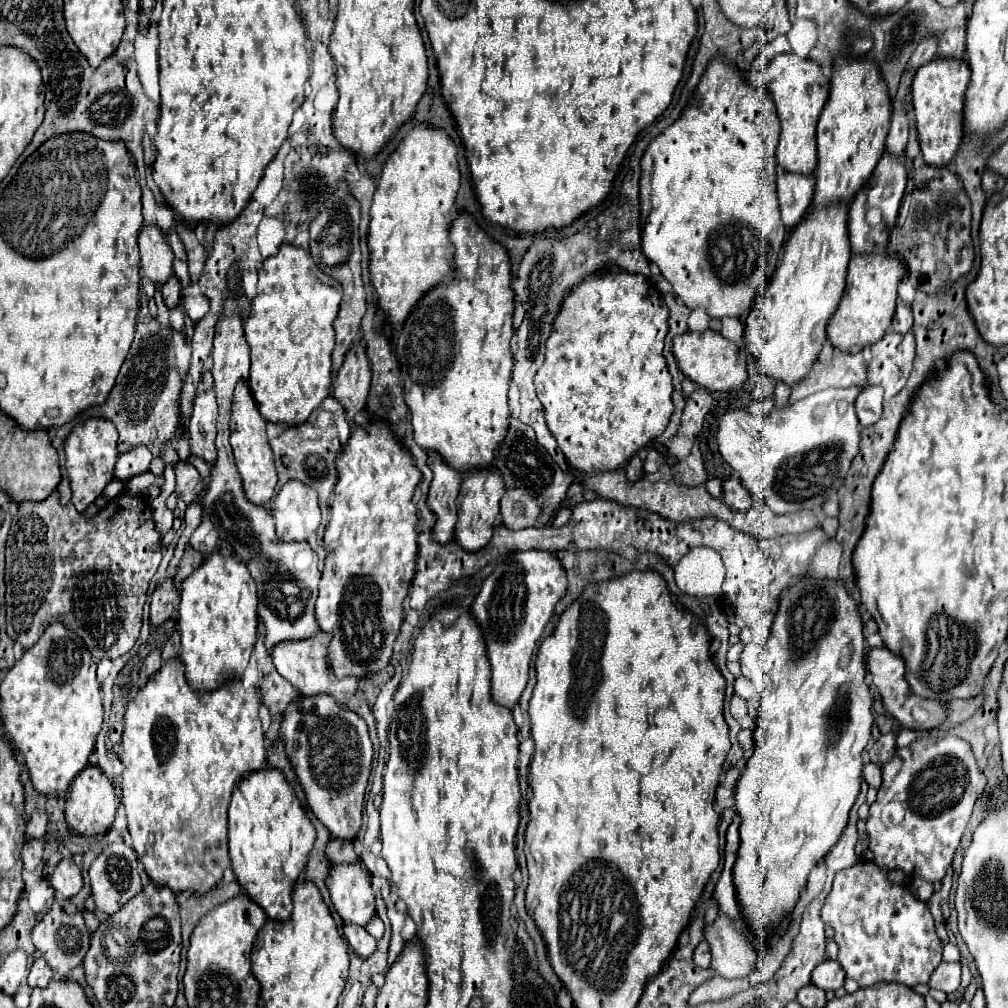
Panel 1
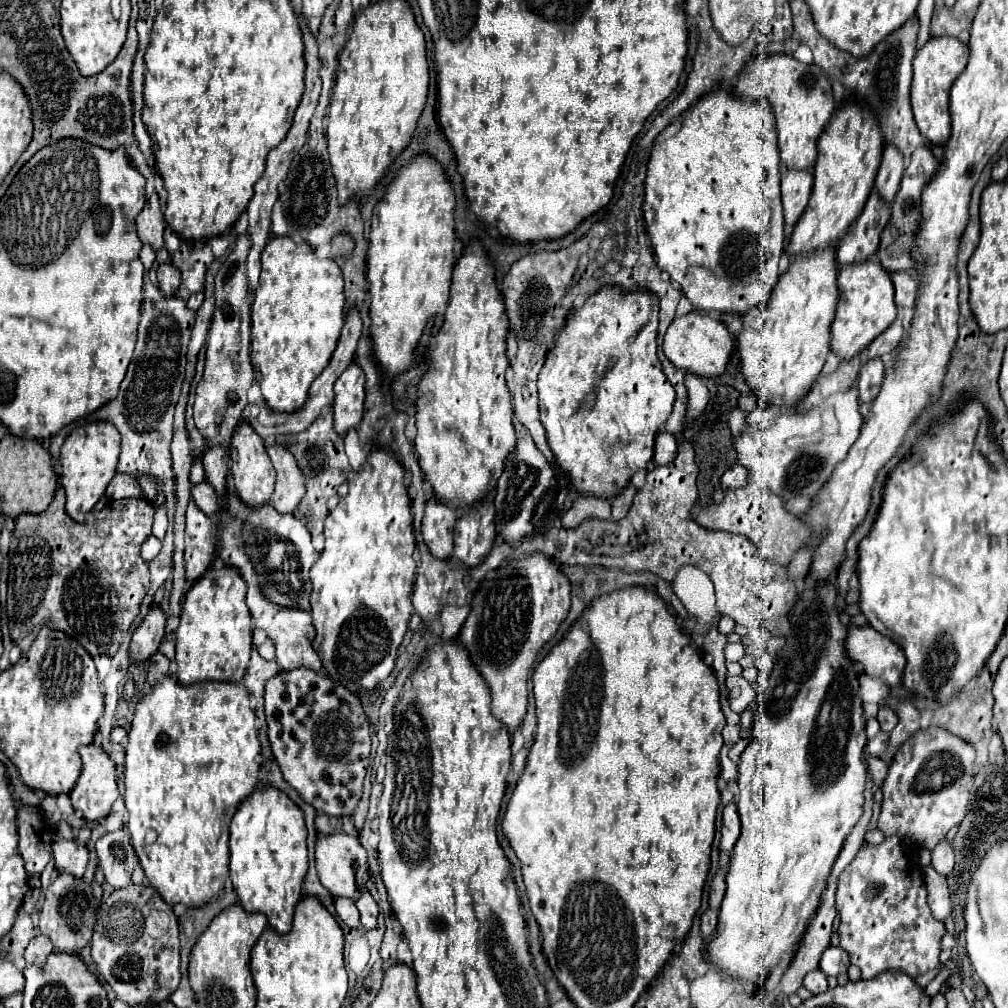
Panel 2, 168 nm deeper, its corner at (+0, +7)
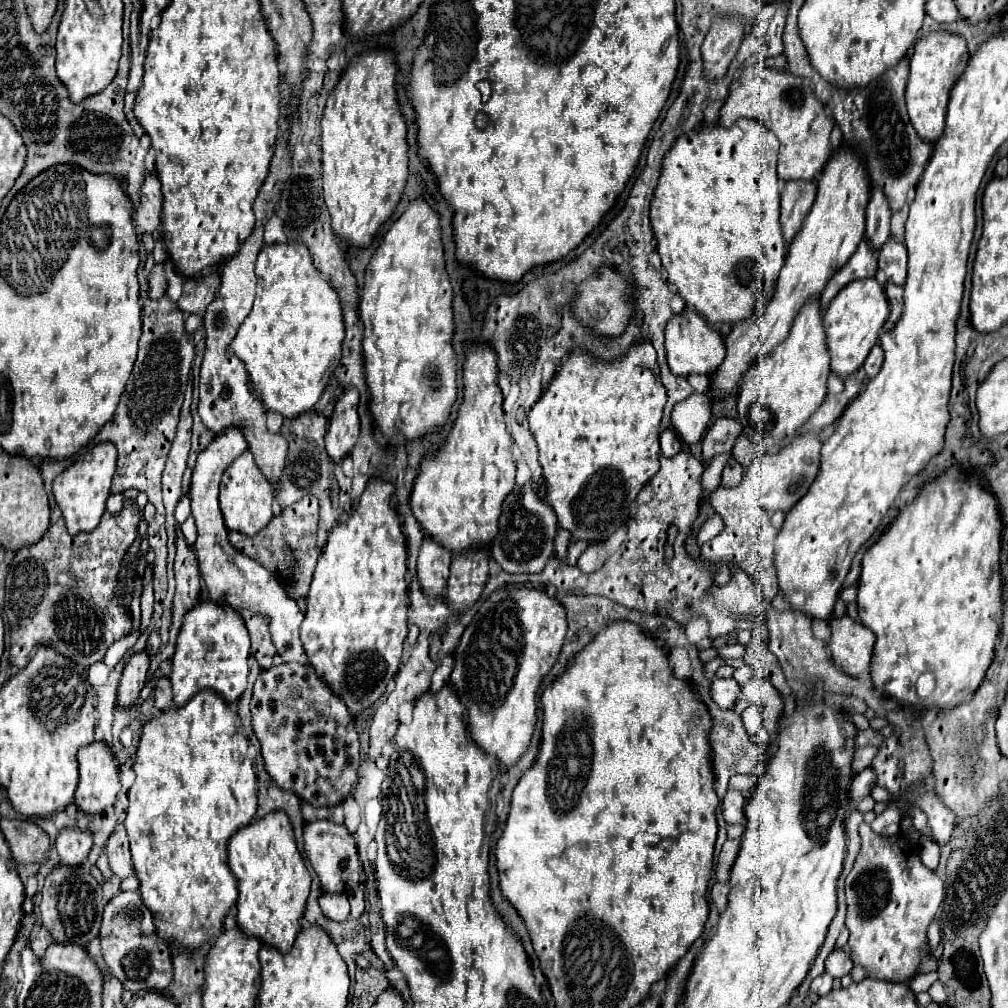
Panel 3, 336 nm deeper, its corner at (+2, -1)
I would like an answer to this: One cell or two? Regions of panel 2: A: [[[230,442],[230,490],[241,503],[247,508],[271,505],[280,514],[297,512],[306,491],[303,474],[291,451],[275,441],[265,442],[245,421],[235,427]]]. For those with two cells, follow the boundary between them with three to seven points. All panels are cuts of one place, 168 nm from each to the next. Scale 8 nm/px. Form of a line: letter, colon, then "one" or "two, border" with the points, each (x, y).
A: two, border (266, 442), (265, 450), (275, 470), (275, 481), (267, 502), (268, 504)

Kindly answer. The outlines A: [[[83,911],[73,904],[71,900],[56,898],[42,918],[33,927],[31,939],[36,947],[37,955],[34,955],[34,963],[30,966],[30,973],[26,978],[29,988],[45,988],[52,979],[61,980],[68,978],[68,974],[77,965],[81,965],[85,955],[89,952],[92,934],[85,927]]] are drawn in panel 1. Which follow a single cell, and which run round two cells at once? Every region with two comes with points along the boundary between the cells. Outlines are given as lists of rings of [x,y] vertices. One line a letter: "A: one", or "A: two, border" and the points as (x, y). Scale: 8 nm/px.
A: two, border (37, 955), (51, 969), (54, 977)

